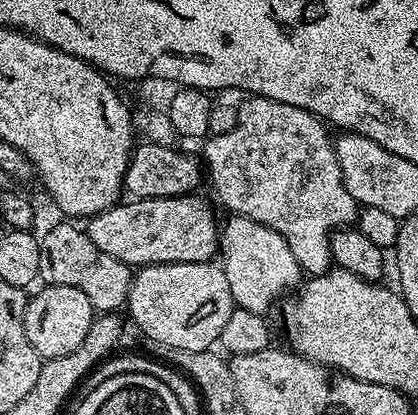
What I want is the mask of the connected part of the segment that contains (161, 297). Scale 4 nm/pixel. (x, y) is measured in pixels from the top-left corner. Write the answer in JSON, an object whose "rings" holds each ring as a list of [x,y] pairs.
{"rings":[[[209,261],[142,267],[131,279],[126,309],[131,310],[136,328],[149,341],[199,354],[218,343],[221,328],[237,307],[222,265]]]}

